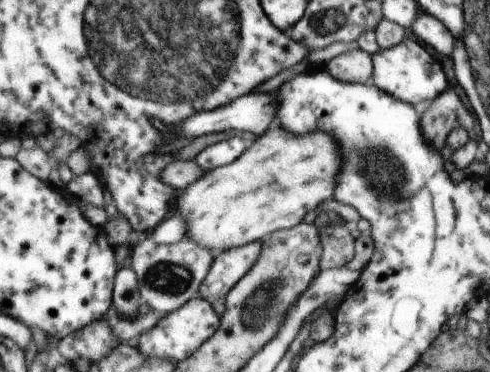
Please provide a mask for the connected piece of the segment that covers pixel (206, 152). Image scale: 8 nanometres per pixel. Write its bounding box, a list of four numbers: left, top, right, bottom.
[196,138,245,172]

